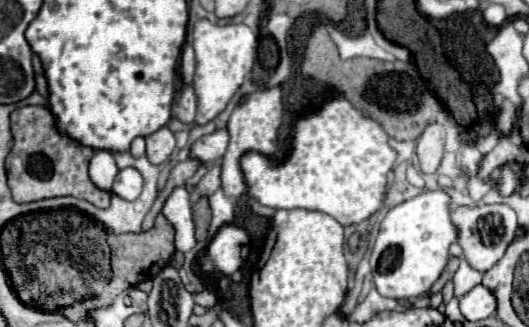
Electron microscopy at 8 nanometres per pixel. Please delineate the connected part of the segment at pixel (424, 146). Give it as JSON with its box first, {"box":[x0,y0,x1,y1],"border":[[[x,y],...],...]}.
{"box":[416,124,444,174],"border":[[[440,124],[426,126],[416,140],[416,154],[420,160],[420,170],[424,174],[434,174],[444,154],[444,128]]]}

